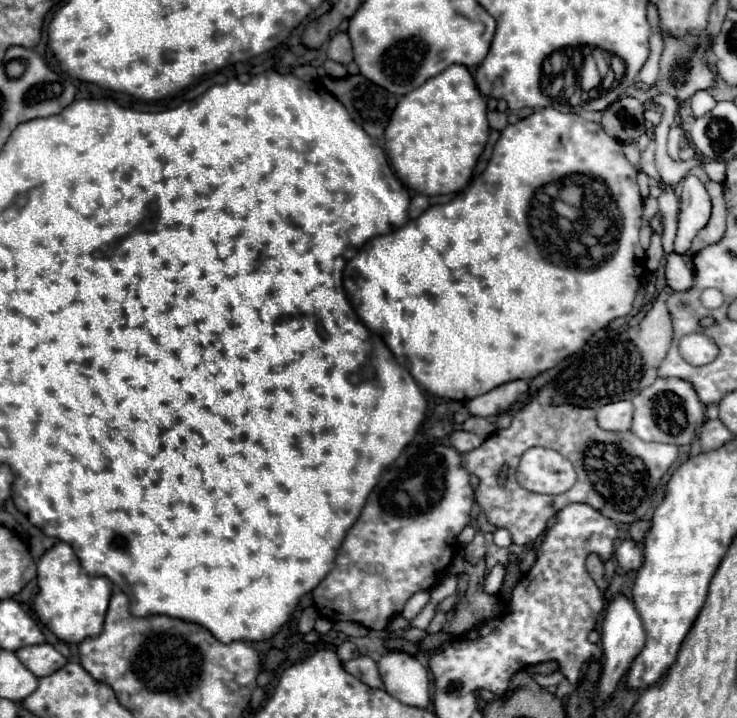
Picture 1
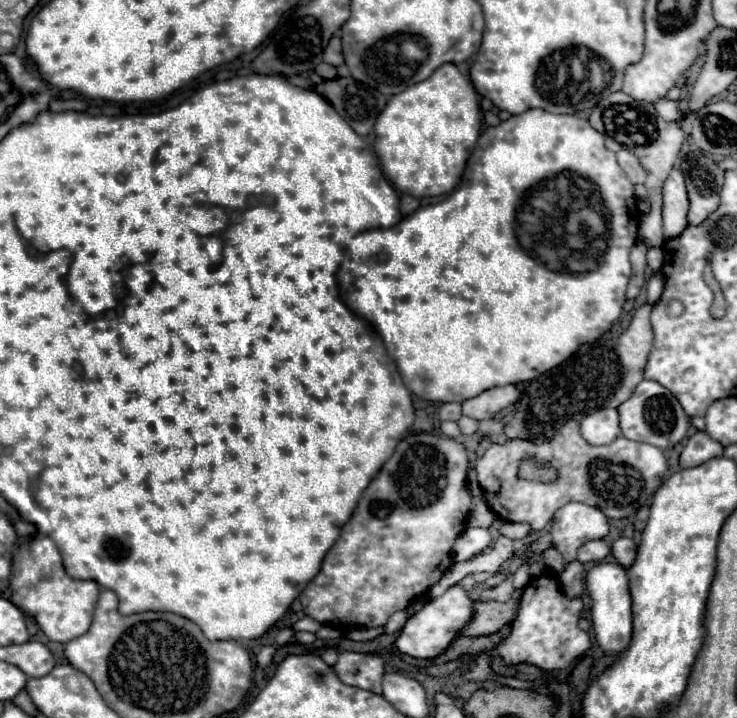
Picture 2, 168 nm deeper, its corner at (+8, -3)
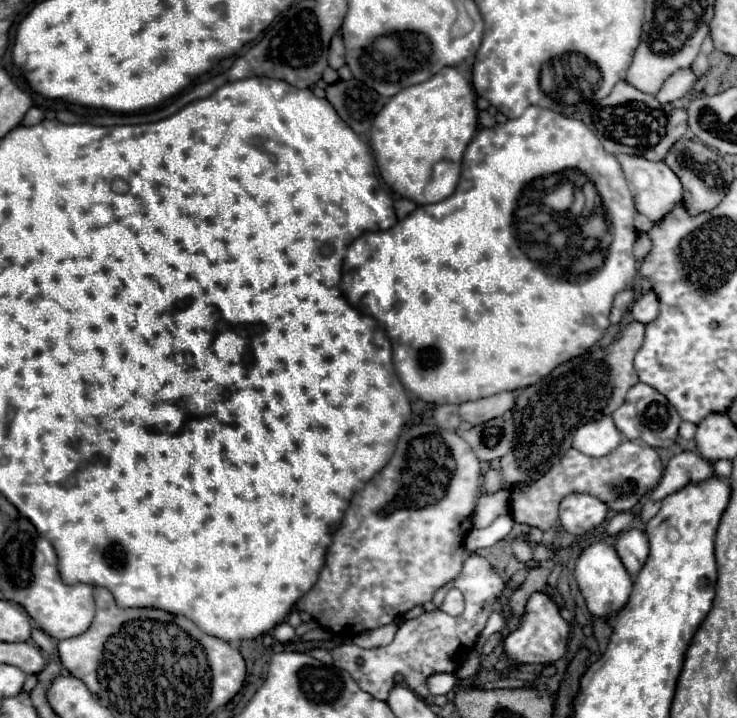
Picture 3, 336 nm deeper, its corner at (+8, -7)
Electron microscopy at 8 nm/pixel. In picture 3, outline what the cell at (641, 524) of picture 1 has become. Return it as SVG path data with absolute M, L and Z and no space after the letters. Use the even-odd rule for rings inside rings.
M682 451L678 455L674 455L664 471L662 481L658 483L658 487L648 495L648 499L644 501L642 509L640 509L640 521L646 523L650 517L654 517L660 509L660 501L682 489L688 483L698 483L708 479L710 475L714 475L714 469L710 465L710 461L702 459L696 451Z

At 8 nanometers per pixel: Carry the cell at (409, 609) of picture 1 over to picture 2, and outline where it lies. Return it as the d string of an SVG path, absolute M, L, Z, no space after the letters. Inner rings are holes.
M396 611L396 613L388 619L388 623L384 625L384 633L396 633L396 631L400 631L400 629L404 627L406 619L408 619L408 613L406 613L406 611Z

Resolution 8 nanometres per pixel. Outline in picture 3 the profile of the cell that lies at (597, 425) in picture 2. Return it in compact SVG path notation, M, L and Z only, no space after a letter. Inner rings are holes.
M602 417L582 425L572 441L572 447L590 457L604 457L622 443L622 433L616 429L612 417Z

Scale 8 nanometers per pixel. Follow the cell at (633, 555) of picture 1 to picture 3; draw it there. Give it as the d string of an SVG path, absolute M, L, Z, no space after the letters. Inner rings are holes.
M630 529L616 539L616 551L630 575L636 575L648 557L648 537L640 529Z

